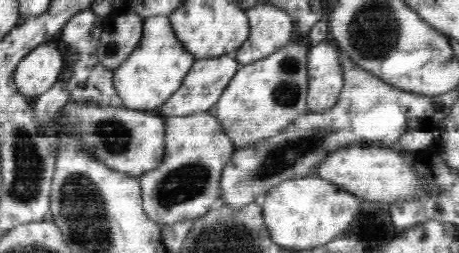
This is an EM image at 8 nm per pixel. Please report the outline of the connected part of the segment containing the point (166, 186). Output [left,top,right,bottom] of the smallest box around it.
[139,112,235,225]

